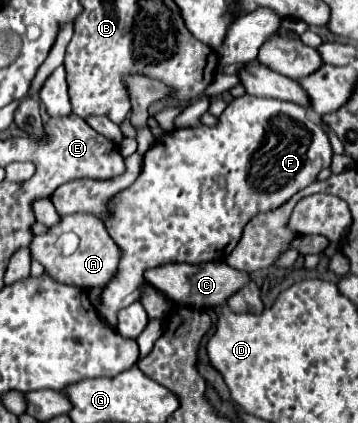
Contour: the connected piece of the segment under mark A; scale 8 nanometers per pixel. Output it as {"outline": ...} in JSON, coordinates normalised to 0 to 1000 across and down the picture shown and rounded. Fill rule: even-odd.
{"outline":[[[232,504],[170,513],[165,532],[148,532],[126,556],[98,556],[92,574],[87,574],[87,608],[126,631],[126,645],[148,650],[154,664],[170,664],[182,674],[232,678],[232,683],[293,678],[299,664],[316,660],[316,650],[321,650],[327,631],[332,631],[332,603],[344,603],[344,598],[332,593],[332,579],[321,579],[321,570],[299,551],[293,527],[277,522],[260,508],[232,508]],[[182,546],[204,546],[226,565],[215,593],[204,603],[193,603],[193,608],[176,608],[165,598],[165,589],[154,584],[154,570]]]}

